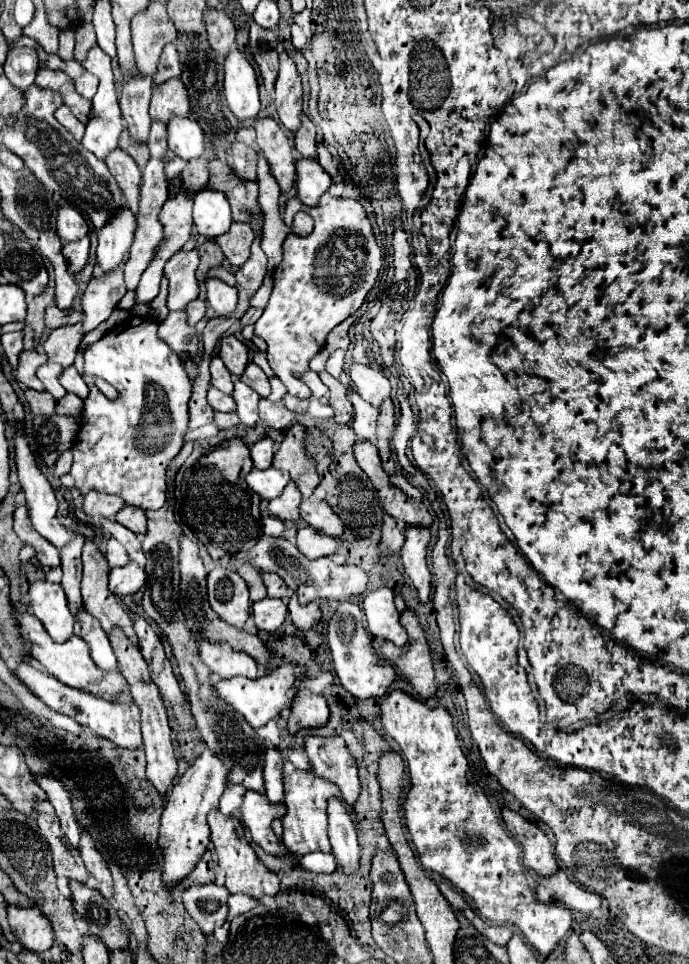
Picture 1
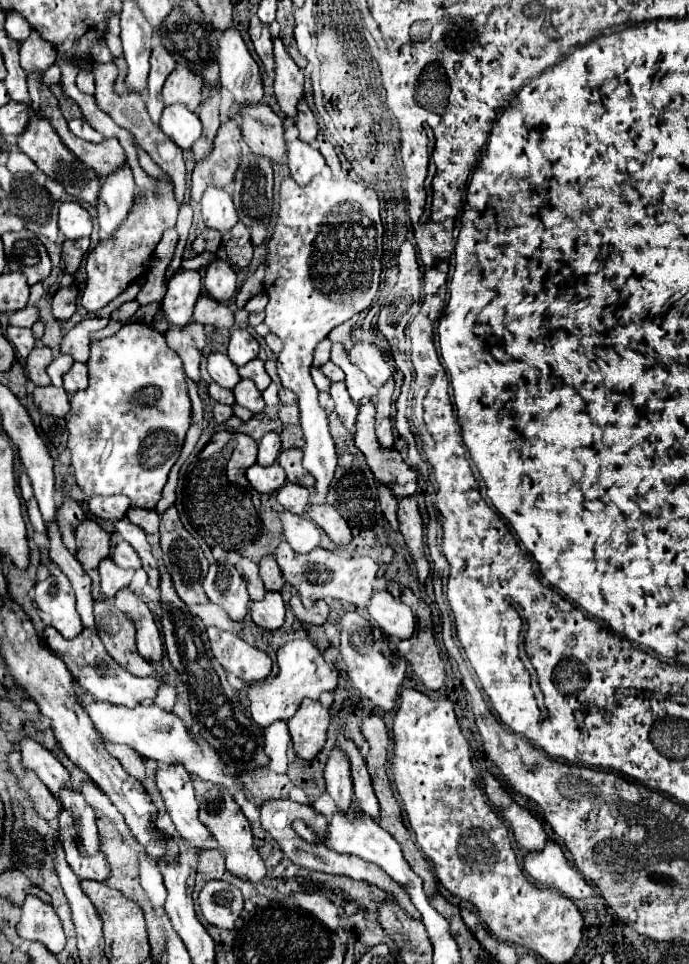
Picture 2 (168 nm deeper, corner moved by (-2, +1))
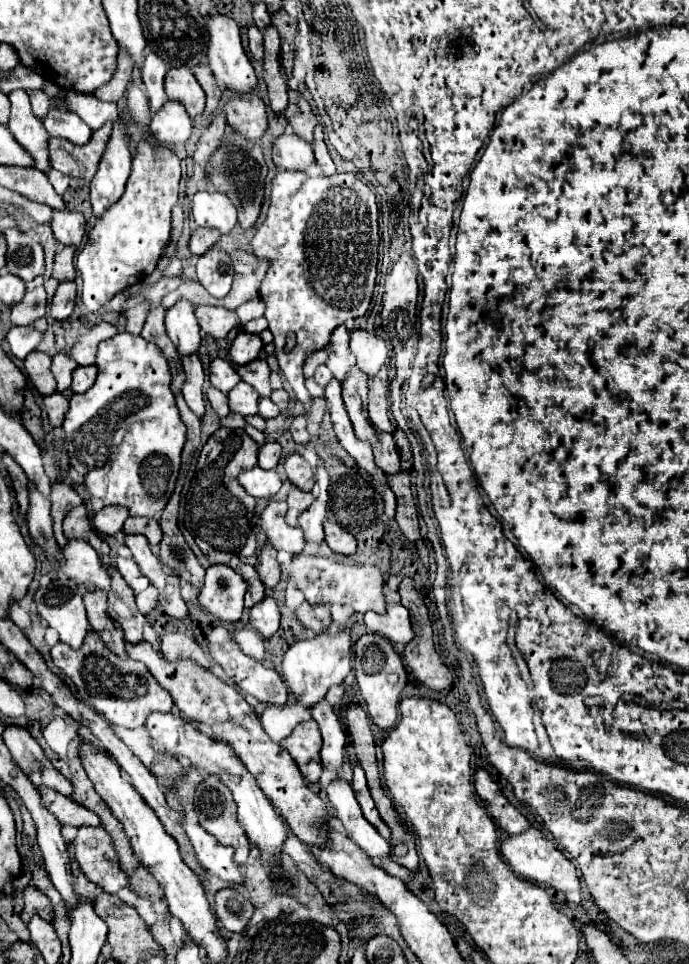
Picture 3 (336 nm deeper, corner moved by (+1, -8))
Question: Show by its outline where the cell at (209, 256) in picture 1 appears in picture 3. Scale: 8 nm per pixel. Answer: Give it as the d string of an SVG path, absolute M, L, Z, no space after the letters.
M198 228L192 232L190 238L190 252L196 256L202 256L202 252L210 250L212 246L216 246L216 242L220 240L220 232L214 228Z

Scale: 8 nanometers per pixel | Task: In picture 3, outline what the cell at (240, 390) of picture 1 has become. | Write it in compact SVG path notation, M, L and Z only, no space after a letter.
M240 382L228 392L228 398L232 412L238 412L242 416L258 414L258 392L250 384Z

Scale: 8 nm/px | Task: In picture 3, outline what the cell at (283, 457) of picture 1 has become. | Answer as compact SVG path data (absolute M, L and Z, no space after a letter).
M290 454L286 456L284 460L284 470L286 470L286 476L288 480L304 490L304 492L310 492L312 486L314 486L314 472L310 468L310 464L300 456L300 454Z

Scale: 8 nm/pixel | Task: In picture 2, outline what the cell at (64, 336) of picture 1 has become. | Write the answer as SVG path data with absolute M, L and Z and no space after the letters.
M83 319L77 323L71 331L65 333L61 341L61 353L71 355L75 361L87 361L89 359L89 347L91 347L91 335L99 329L103 329L109 323L109 319Z

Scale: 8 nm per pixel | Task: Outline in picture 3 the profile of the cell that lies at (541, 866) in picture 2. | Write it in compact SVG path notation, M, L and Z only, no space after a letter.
M530 828L524 834L518 836L508 836L502 842L502 854L506 856L510 868L524 880L534 882L538 886L544 886L552 892L572 892L572 890L580 890L580 880L576 876L576 868L574 864L556 848L556 844L548 838L544 838L544 834L536 828Z

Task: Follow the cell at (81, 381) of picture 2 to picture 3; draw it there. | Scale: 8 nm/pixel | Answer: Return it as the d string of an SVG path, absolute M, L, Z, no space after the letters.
M80 366L72 376L72 392L86 392L96 382L96 366Z

